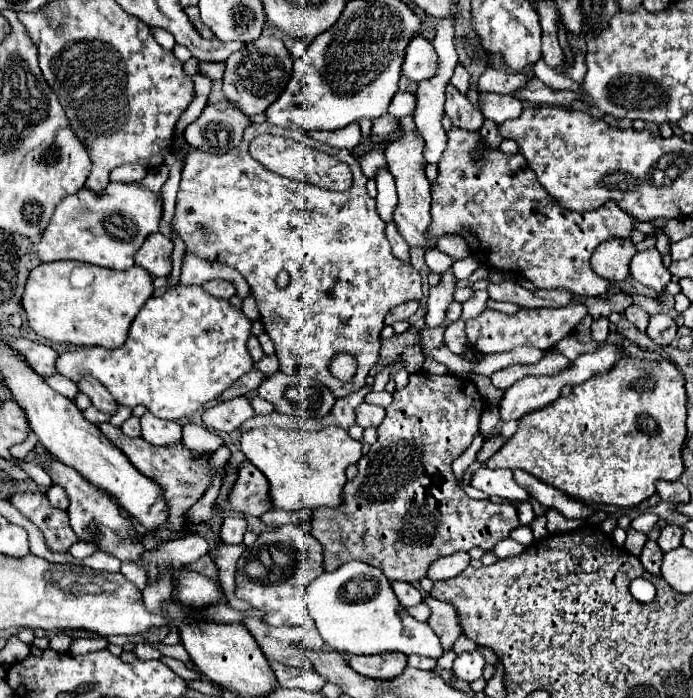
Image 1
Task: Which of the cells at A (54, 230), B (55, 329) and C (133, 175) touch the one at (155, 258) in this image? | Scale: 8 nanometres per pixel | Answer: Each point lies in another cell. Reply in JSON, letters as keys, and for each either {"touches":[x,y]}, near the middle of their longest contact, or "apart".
{"A":{"touches":[141,245]},"B":{"touches":[144,269]},"C":"apart"}

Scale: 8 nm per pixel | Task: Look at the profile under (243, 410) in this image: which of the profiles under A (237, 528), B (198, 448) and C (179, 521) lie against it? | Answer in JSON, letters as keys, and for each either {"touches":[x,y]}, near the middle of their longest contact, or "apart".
{"A":"apart","B":{"touches":[210,429]},"C":"apart"}

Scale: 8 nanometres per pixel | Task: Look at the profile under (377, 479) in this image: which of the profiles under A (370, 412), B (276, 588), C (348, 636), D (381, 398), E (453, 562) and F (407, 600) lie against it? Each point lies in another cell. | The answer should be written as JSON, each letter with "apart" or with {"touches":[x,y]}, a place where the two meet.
{"A":{"touches":[383,418]},"B":{"touches":[321,547]},"C":{"touches":[365,563]},"D":{"touches":[391,400]},"E":{"touches":[442,557]},"F":{"touches":[401,581]}}

